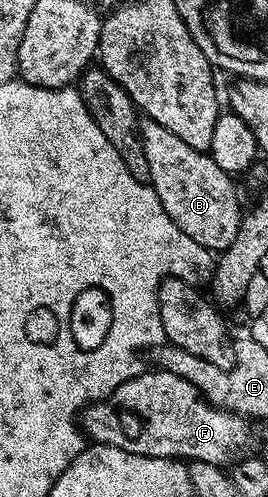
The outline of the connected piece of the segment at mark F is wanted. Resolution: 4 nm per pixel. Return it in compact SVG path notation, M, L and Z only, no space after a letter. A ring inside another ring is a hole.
M144 369L140 375L117 385L107 398L88 402L81 412L84 436L92 444L104 443L134 455L230 464L251 435L247 424L250 422L234 411L223 411L208 403L189 380L177 377L177 373L154 370Z

